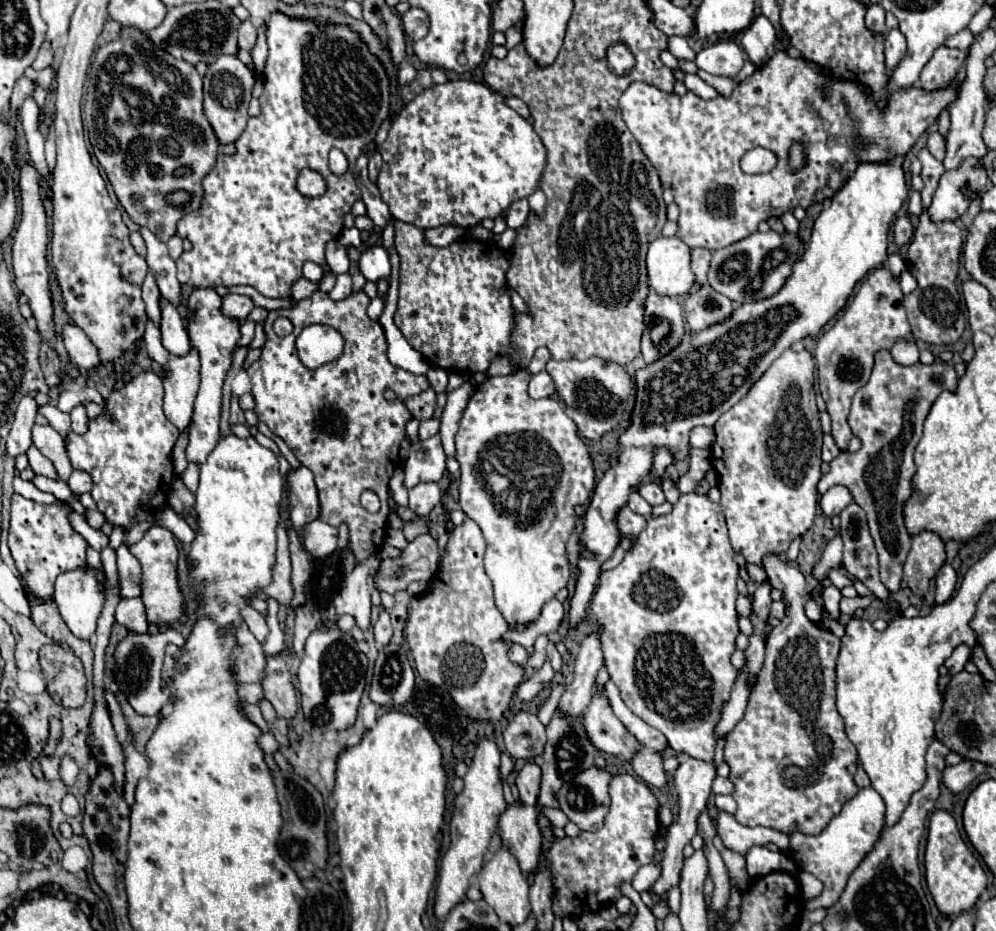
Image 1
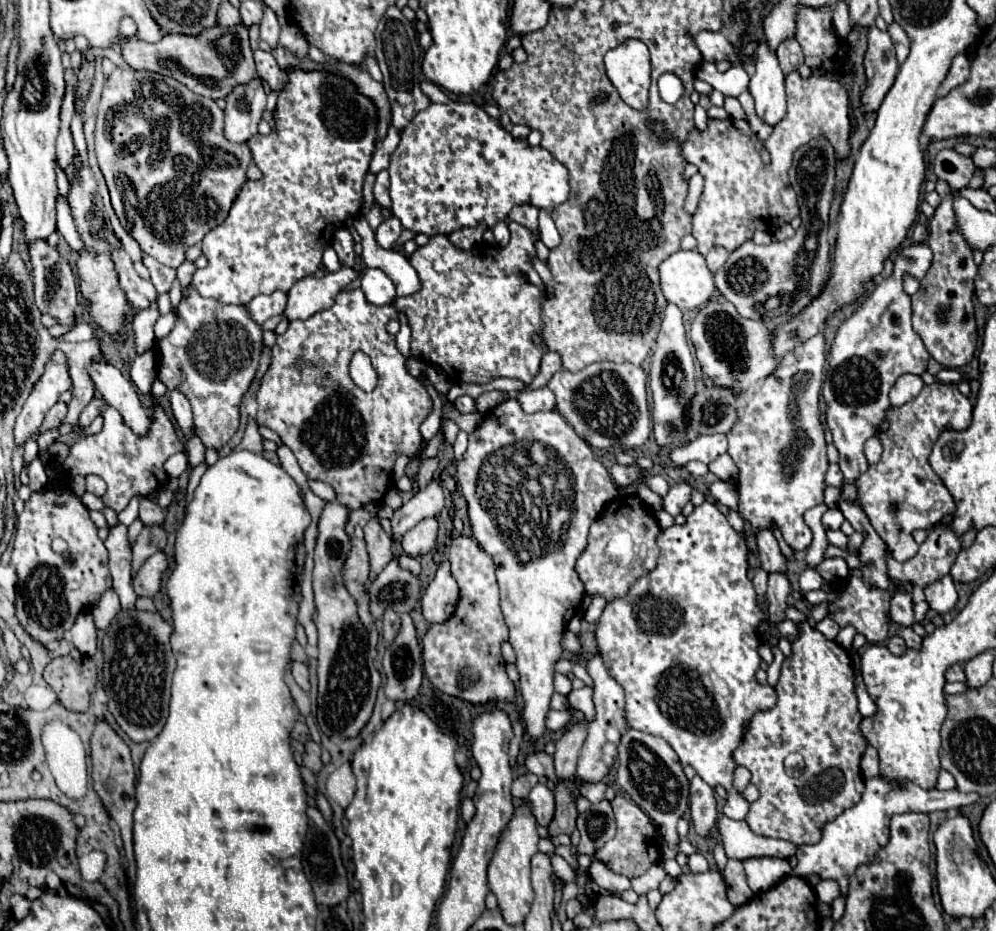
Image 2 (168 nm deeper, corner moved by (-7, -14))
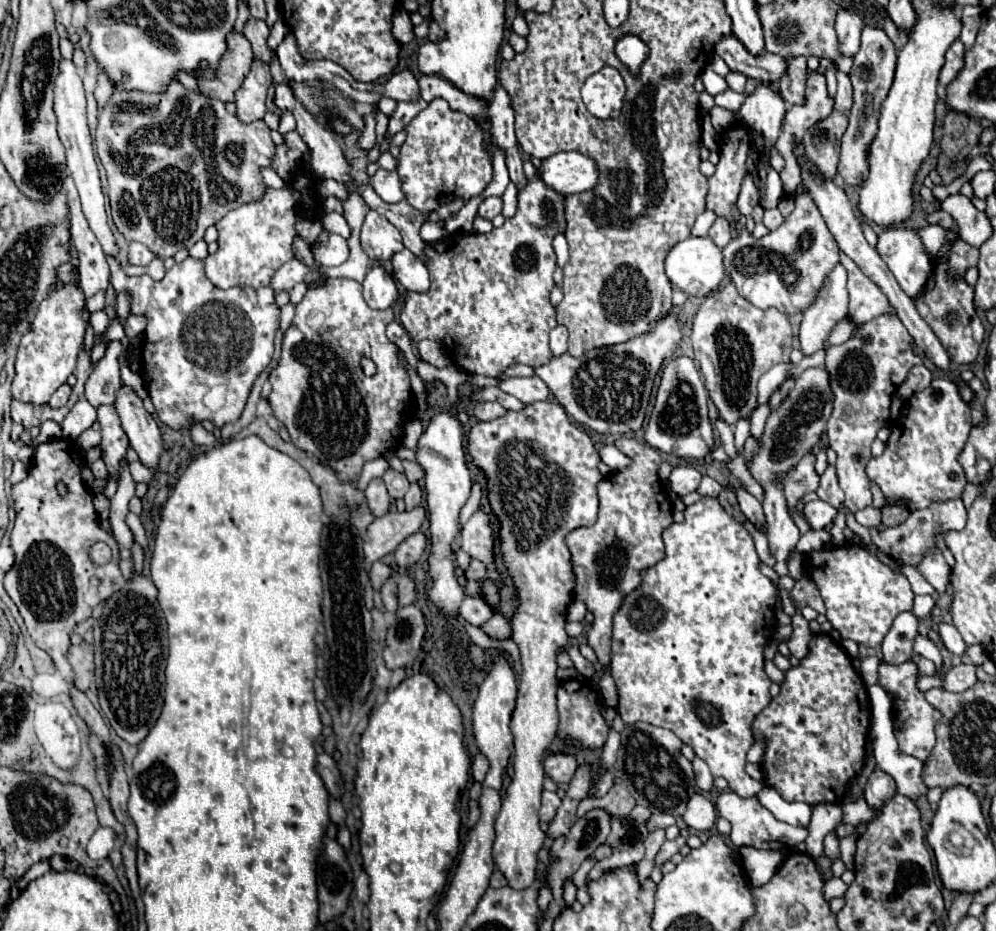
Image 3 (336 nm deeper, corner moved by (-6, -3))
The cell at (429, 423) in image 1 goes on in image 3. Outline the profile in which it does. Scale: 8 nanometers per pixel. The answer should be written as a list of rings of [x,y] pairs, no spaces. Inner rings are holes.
[[[415,482],[415,484],[409,486],[409,490],[407,490],[407,494],[405,494],[405,506],[411,510],[411,508],[415,508],[421,500],[423,500],[423,490],[421,490],[421,486]]]

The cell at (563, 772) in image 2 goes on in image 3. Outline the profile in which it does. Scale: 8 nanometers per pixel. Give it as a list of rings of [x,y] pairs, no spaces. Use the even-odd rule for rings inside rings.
[[[559,752],[559,754],[549,754],[543,760],[543,766],[545,766],[545,774],[551,776],[559,784],[559,782],[569,782],[573,778],[575,768],[577,768],[577,760],[573,754]]]

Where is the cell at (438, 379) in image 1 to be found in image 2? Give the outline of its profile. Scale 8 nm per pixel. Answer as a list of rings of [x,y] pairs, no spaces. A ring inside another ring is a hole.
[[[464,395],[464,397],[458,397],[454,401],[454,407],[460,411],[460,413],[476,413],[476,399]]]

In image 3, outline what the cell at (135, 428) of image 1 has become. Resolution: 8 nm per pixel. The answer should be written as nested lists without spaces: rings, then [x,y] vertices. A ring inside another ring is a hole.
[[[99,406],[97,420],[101,424],[101,434],[103,434],[99,444],[99,450],[103,452],[103,462],[109,470],[109,478],[119,480],[119,468],[121,462],[127,460],[127,450],[129,450],[127,434],[121,428],[121,420],[113,406]]]

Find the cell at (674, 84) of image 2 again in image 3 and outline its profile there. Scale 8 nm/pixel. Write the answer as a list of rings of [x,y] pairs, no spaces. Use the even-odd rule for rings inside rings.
[[[729,72],[729,74],[725,76],[725,80],[727,80],[727,84],[729,84],[731,90],[735,90],[735,92],[743,92],[743,90],[745,90],[747,76],[743,76],[741,72]]]

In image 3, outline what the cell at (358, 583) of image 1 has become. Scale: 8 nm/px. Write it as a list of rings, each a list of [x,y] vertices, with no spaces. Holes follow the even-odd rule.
[[[375,478],[369,482],[369,486],[365,490],[365,498],[367,498],[367,508],[375,518],[381,518],[383,514],[389,512],[391,496],[381,478]]]

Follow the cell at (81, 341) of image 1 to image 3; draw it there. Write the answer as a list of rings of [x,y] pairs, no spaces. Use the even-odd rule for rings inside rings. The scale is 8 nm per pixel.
[[[121,384],[115,398],[115,408],[119,412],[123,430],[129,436],[131,448],[139,454],[145,466],[155,468],[161,454],[161,432],[155,418],[145,410],[143,400],[127,384]]]

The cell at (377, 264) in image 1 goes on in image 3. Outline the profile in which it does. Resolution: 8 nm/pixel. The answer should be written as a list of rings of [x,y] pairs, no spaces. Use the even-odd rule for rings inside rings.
[[[375,264],[367,272],[367,276],[363,280],[363,296],[365,296],[365,302],[377,310],[389,308],[395,304],[395,300],[399,298],[397,284],[385,266]]]

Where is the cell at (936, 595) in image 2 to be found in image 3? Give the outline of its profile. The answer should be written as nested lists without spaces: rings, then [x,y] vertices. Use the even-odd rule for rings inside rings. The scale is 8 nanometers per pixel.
[[[935,548],[931,554],[927,554],[927,556],[921,560],[921,564],[917,566],[917,570],[921,572],[921,576],[923,576],[939,594],[945,594],[947,584],[949,584],[951,568],[949,568],[949,564],[945,562],[943,554],[939,552],[939,548]]]

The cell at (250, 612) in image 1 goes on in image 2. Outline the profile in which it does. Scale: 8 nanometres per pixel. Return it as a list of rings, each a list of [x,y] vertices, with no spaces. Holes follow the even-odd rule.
[[[288,663],[288,671],[284,677],[286,684],[290,687],[292,697],[294,698],[300,713],[303,716],[308,716],[311,713],[311,705],[308,695],[300,689],[300,687],[294,681],[291,673],[291,663]]]

